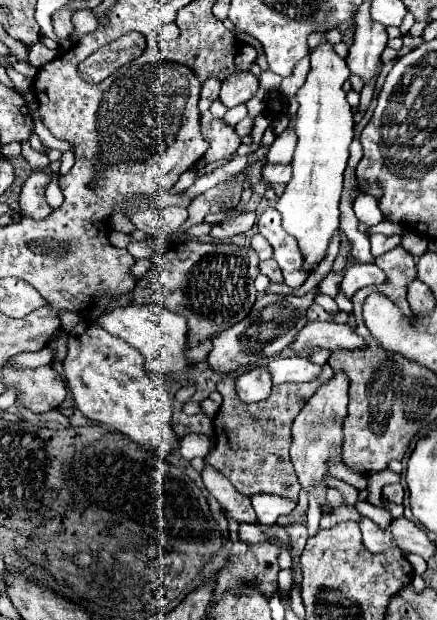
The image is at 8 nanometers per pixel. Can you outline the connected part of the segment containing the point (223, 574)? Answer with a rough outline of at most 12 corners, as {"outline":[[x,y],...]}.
{"outline":[[228,516],[226,566],[216,576],[214,600],[254,580],[270,598],[276,590],[278,546],[246,544],[240,522]]}

